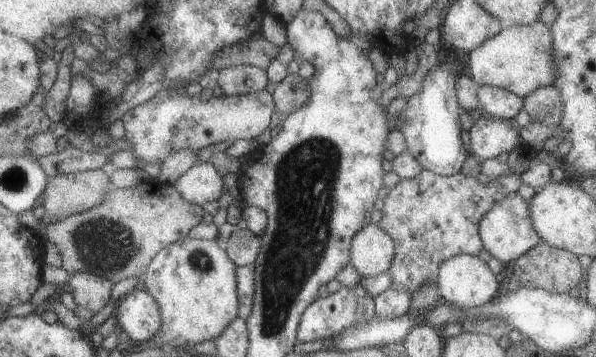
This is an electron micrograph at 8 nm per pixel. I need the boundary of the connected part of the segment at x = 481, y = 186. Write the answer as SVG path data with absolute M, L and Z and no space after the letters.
M424 169L414 177L398 180L383 198L381 218L377 223L377 226L388 234L394 246L391 264L387 269L391 279L390 287L395 290L406 290L411 295L420 286L437 283L439 265L445 259L460 254L477 256L483 248L478 233L480 219L498 200L513 194L518 189L518 183L520 177L516 173L500 174L500 177L494 177L494 181L482 183L476 177L461 172L441 176Z

